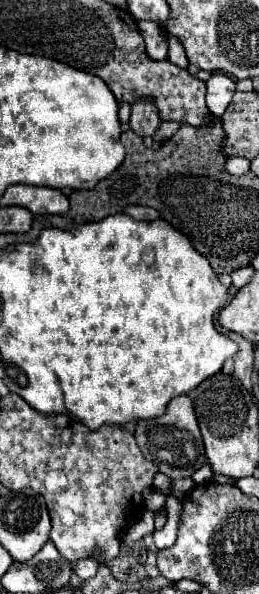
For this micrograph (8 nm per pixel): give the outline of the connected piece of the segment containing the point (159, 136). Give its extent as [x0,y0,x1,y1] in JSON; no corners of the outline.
[153,121,180,143]

